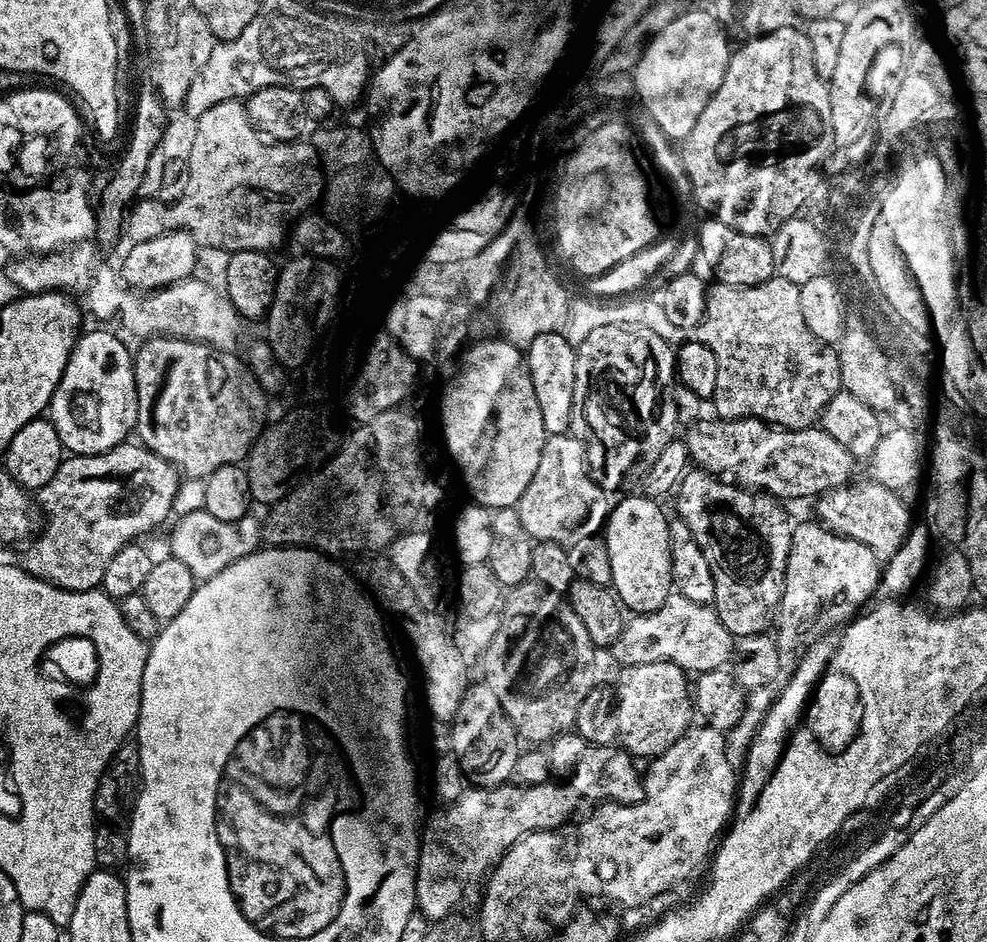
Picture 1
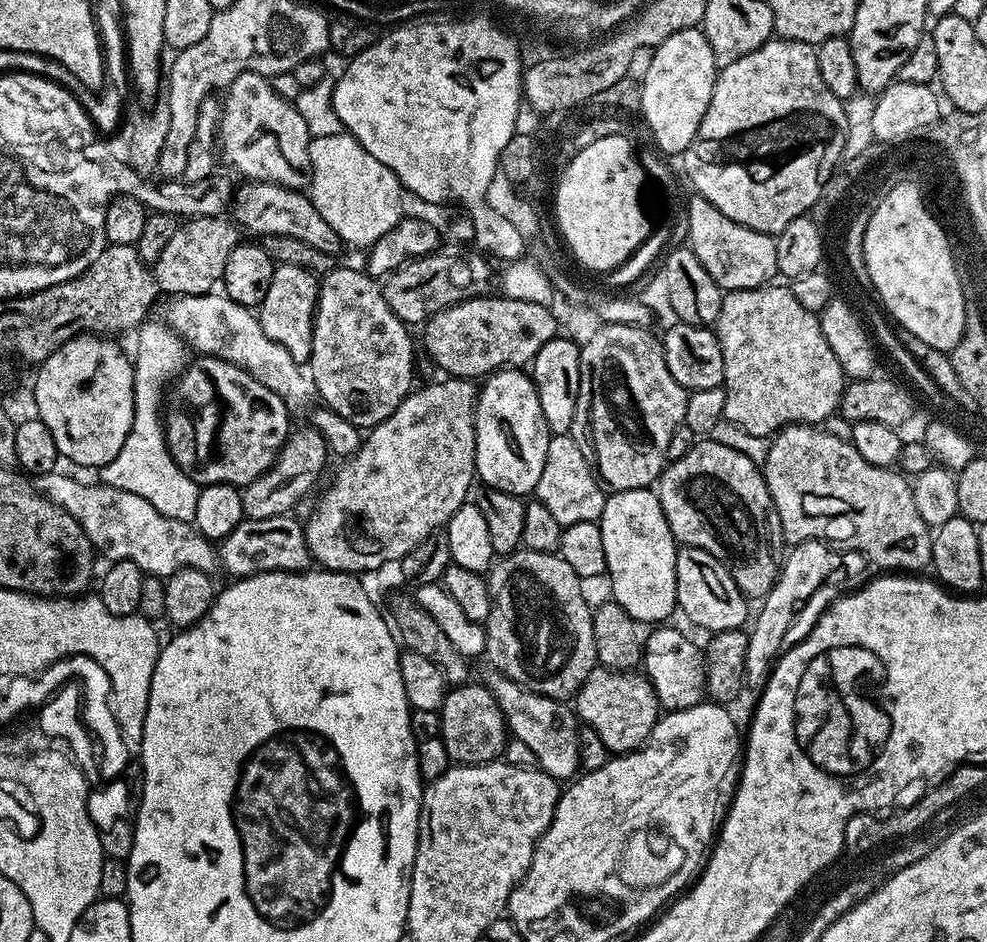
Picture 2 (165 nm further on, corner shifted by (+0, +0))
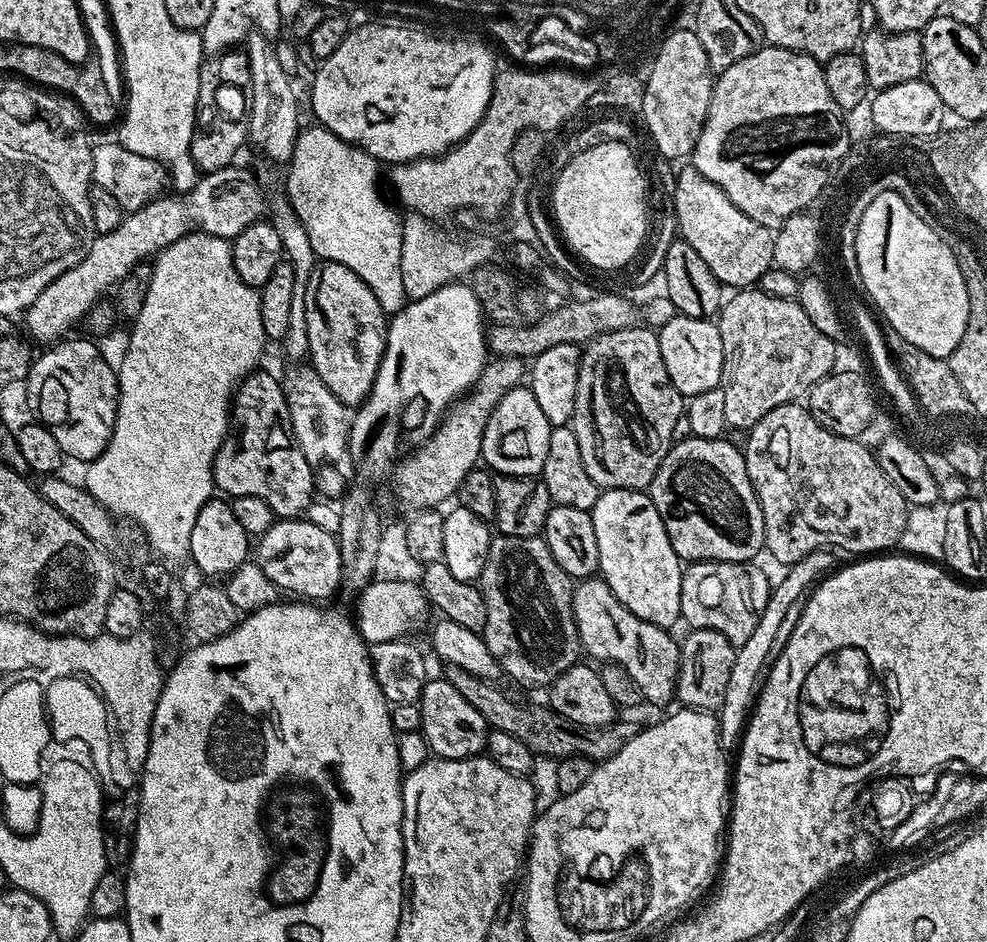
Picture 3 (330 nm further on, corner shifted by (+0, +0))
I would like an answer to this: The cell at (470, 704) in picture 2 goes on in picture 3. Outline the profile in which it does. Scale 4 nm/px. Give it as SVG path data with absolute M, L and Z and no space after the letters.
M443 678L429 679L422 690L418 701L422 710L420 731L423 732L428 751L433 757L441 760L467 760L470 756L481 755L488 746L489 726L486 718L450 686L450 682Z

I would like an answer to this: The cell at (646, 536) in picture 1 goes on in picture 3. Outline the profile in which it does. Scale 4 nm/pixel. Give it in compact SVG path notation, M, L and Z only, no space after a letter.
M610 488L601 491L591 514L598 538L599 575L610 586L614 598L638 618L671 629L672 623L681 619L684 573L651 495L635 488Z

